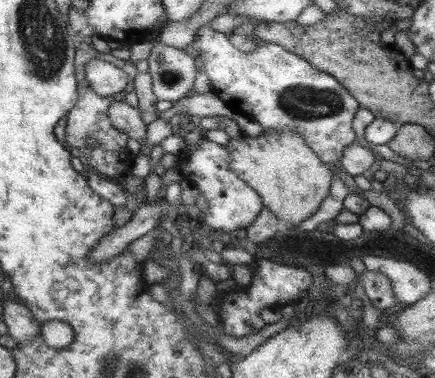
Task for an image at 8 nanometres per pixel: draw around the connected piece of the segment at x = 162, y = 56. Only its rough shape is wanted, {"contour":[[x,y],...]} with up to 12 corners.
{"contour":[[154,37],[146,58],[158,101],[192,89],[194,61]]}

